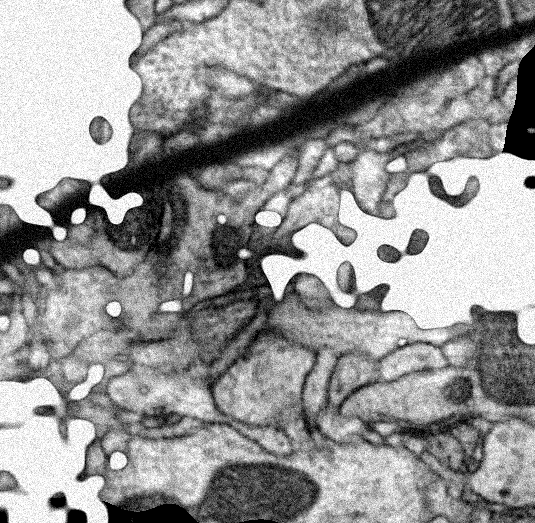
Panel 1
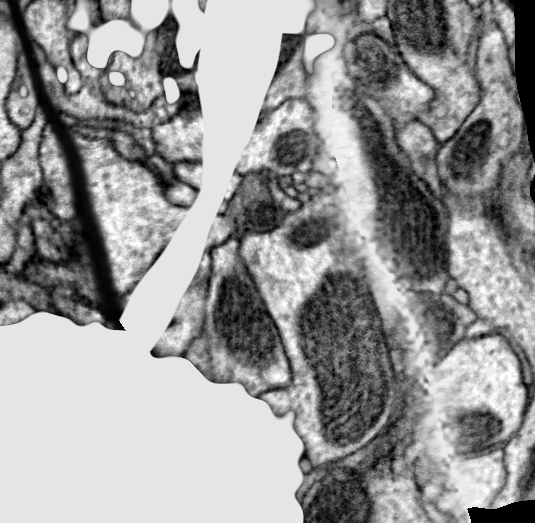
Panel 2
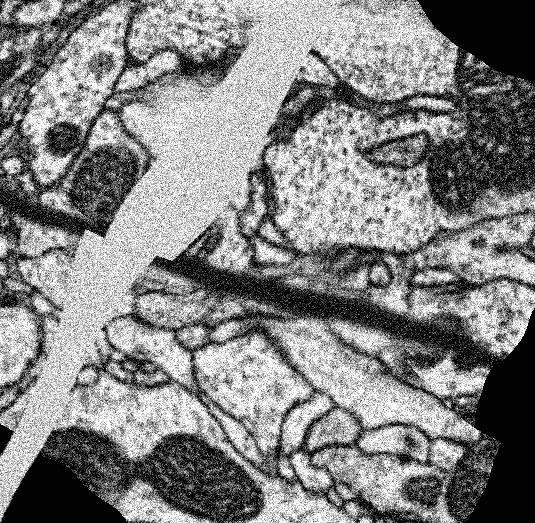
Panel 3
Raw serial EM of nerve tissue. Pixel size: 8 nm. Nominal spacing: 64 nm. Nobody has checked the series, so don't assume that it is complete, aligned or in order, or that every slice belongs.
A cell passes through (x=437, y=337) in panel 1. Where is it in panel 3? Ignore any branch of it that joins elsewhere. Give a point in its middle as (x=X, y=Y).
(x=366, y=389)

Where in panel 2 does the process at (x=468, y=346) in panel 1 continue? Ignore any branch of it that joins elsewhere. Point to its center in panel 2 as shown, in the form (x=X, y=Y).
(x=373, y=6)

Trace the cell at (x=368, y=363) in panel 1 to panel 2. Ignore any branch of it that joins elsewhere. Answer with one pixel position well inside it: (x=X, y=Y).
(x=417, y=138)

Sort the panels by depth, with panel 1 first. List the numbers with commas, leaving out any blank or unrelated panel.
1, 3, 2

